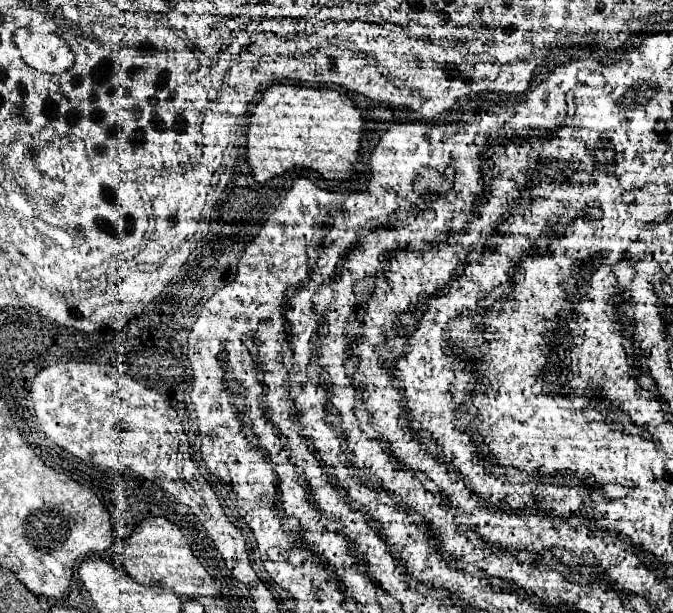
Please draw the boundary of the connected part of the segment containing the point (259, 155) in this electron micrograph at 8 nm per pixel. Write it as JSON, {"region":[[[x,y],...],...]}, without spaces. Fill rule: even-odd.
{"region":[[[273,84],[263,92],[251,112],[245,156],[253,178],[261,184],[293,166],[313,168],[329,180],[347,180],[357,162],[361,130],[361,112],[345,94],[293,84]]]}

